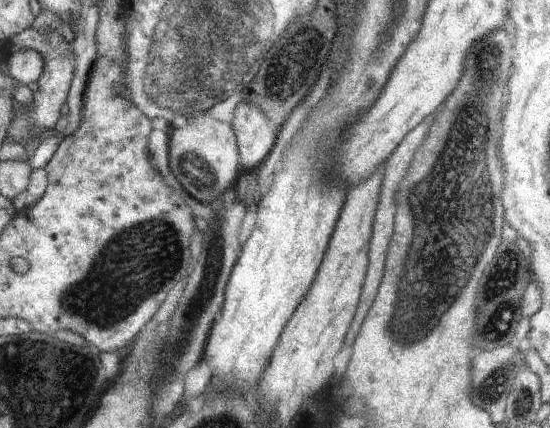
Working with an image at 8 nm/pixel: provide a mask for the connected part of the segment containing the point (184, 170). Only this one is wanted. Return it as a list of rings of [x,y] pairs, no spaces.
[[[206,113],[190,120],[188,124],[174,125],[169,131],[168,156],[173,176],[183,187],[183,190],[201,204],[209,205],[230,188],[238,174],[238,150],[236,138],[230,128]]]

